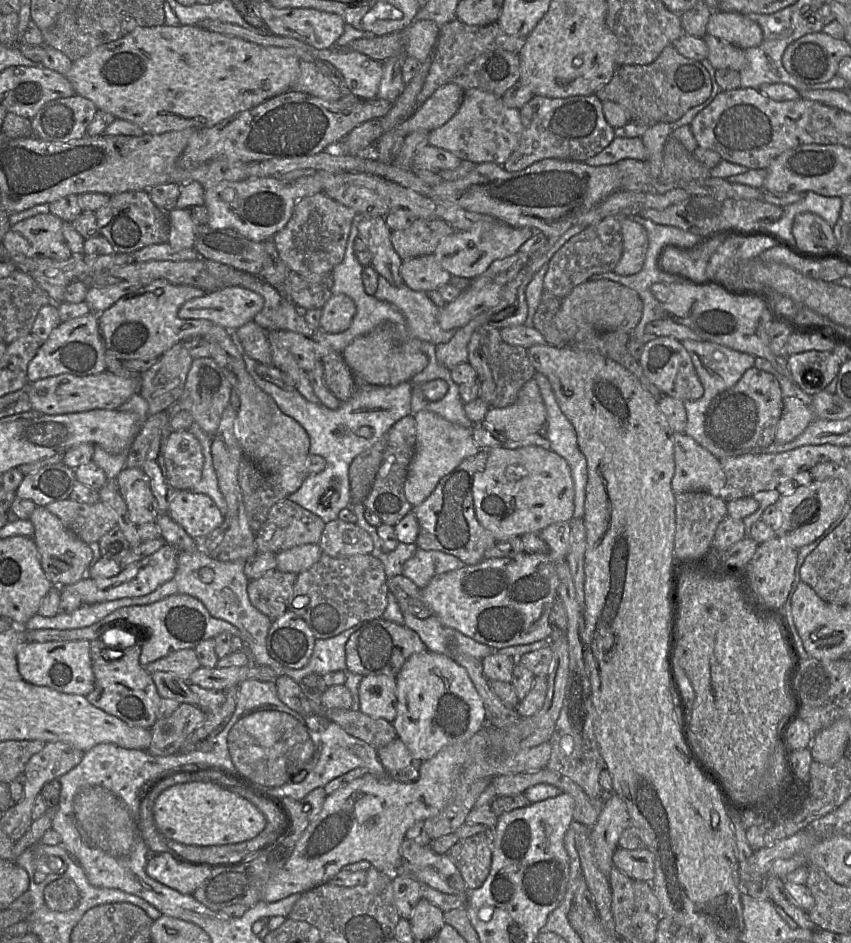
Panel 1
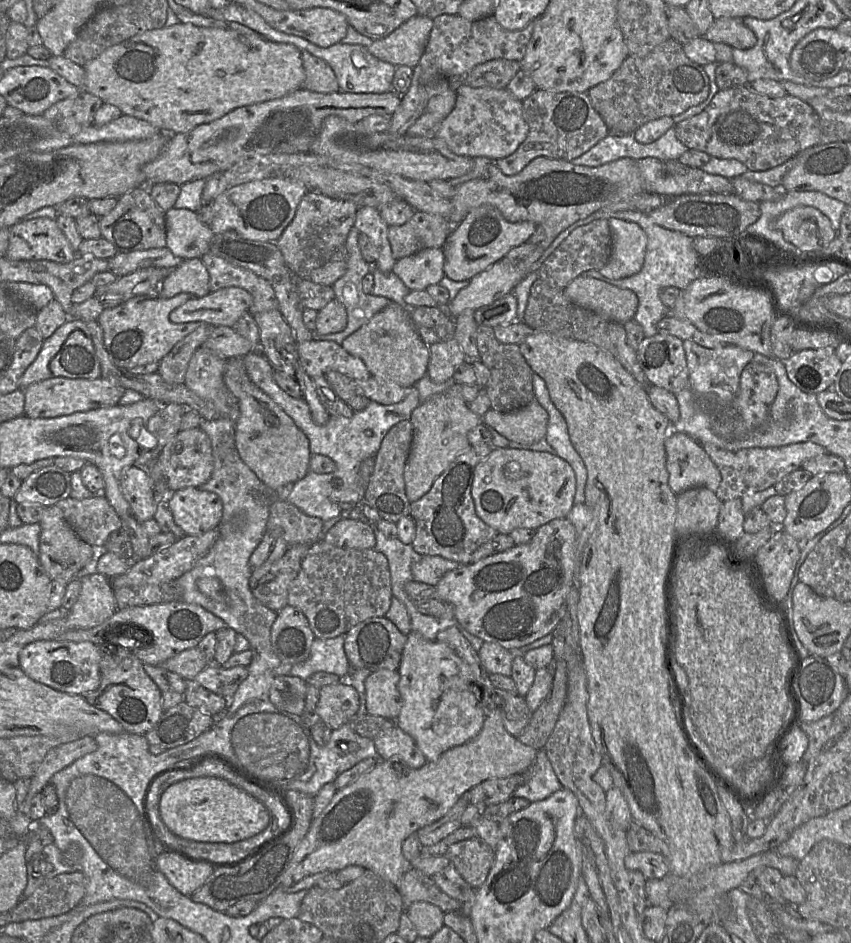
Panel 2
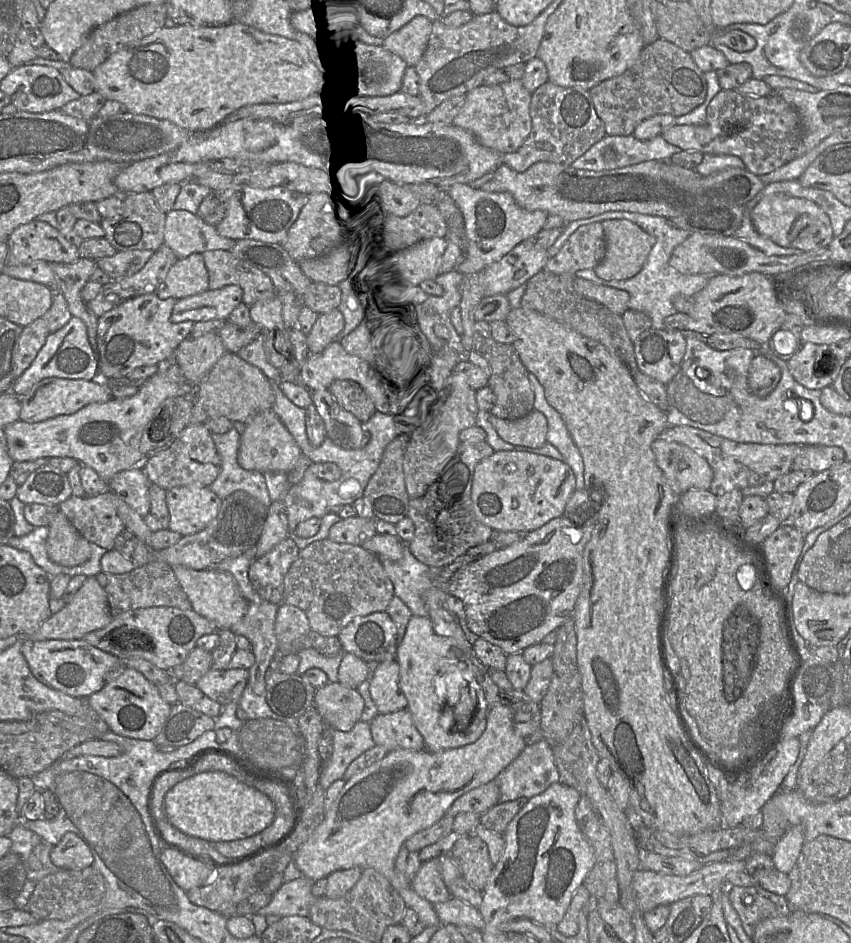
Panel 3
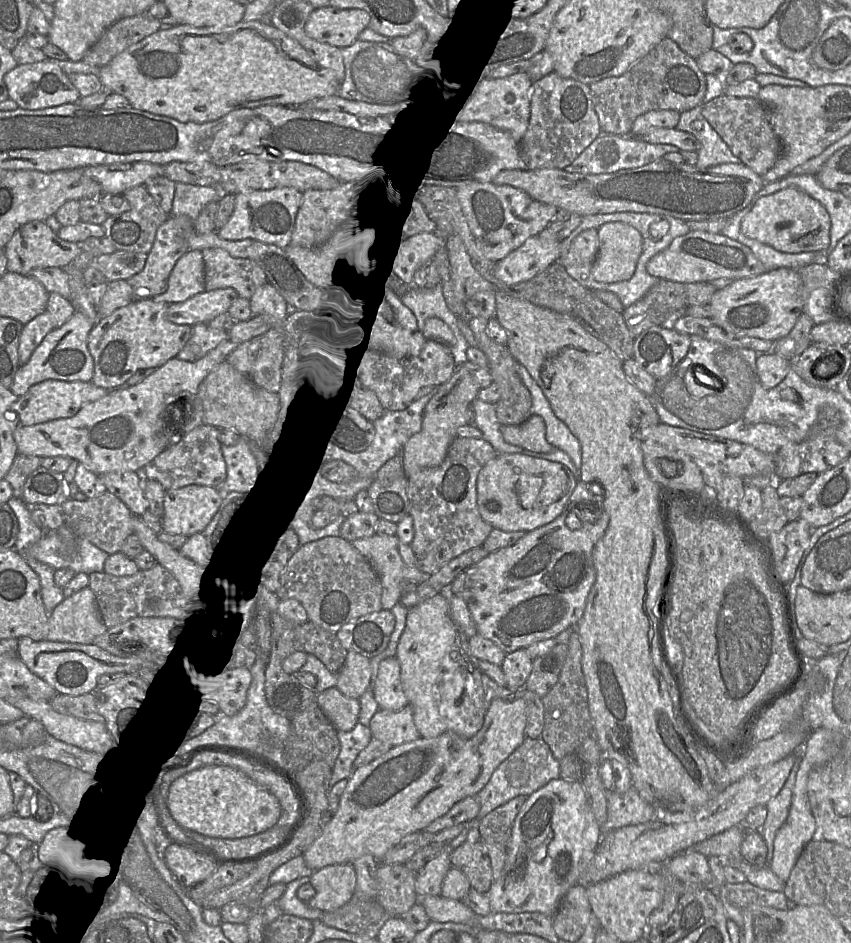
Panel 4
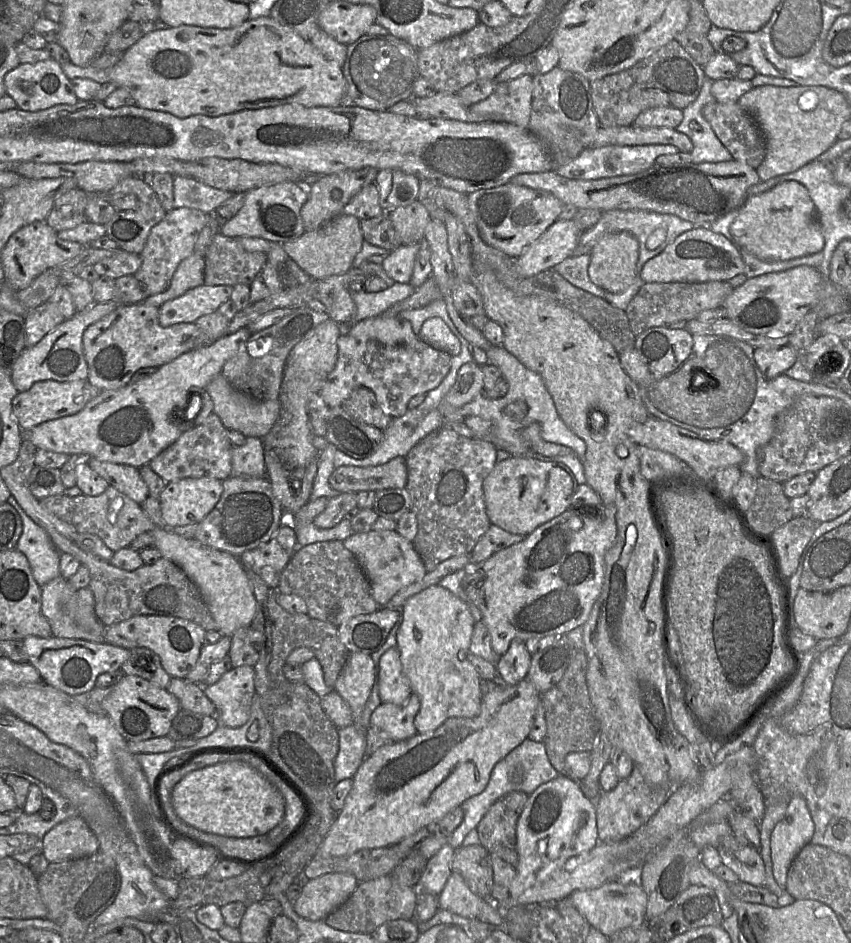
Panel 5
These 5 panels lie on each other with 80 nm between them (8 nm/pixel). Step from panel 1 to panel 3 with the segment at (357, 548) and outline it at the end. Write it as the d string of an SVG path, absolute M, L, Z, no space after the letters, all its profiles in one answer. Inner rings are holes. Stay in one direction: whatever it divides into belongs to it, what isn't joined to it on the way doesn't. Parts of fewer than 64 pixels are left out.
M349 517L334 524L327 538L330 540L361 546L377 534L375 518Z

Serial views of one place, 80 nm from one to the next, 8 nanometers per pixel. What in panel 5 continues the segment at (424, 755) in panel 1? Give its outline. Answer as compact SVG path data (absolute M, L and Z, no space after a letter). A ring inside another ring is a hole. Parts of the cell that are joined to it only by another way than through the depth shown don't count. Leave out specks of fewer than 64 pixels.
M439 584L415 594L403 605L397 632L397 648L412 693L420 699L420 709L414 718L414 725L419 734L437 729L447 719L473 718L480 713L482 679L468 659L475 623L467 604Z

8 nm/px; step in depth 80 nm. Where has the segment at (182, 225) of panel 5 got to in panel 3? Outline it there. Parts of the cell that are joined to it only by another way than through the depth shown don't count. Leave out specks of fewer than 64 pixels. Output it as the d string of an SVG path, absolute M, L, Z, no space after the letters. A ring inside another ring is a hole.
M165 243L161 245L138 272L113 281L108 300L119 305L129 298L155 294L164 283L169 269L178 260Z

